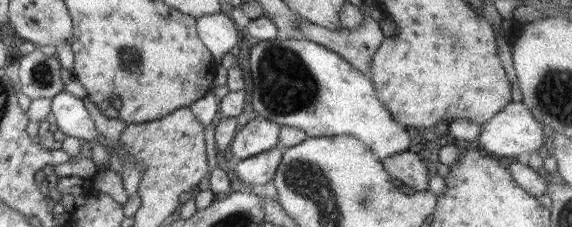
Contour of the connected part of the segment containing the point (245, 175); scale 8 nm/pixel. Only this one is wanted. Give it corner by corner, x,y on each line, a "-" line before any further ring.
280,145
267,149
253,157
239,160
233,167
236,177
244,185
255,185
262,188
265,183
273,179
275,170
281,161
281,154
284,148

